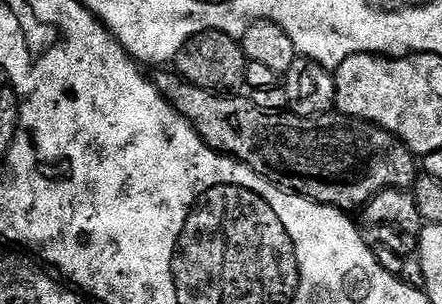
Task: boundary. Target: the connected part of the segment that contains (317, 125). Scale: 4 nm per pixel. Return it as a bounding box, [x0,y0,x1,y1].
[153,71,420,211]

